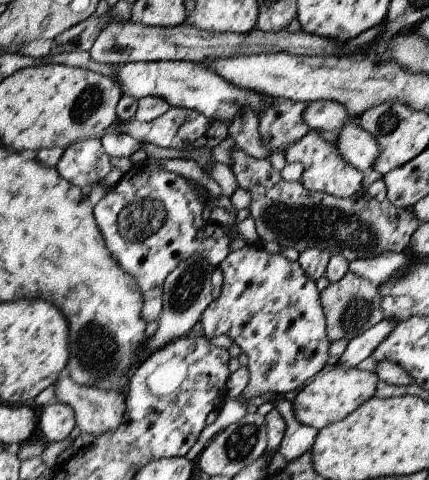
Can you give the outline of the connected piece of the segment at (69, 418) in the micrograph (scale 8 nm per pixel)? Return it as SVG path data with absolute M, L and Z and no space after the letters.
M62 402L45 405L38 424L43 437L50 443L65 440L77 426L71 406Z

